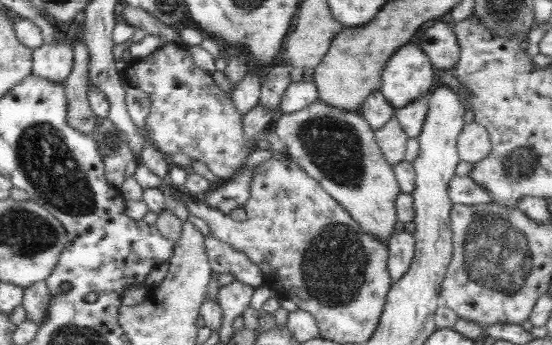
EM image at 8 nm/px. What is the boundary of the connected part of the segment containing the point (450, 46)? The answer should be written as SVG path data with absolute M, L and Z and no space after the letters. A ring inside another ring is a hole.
M434 21L432 27L428 27L420 37L418 47L426 53L432 65L438 69L454 70L460 47L451 24Z

